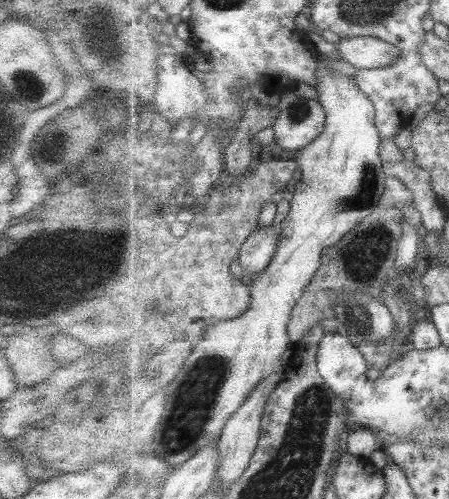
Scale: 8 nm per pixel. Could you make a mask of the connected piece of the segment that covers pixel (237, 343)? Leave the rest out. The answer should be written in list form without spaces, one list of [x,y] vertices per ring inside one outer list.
[[[313,46],[312,49],[320,64],[320,81],[317,82],[319,83],[317,88],[319,100],[326,108],[327,128],[317,141],[295,156],[299,163],[300,175],[295,195],[291,200],[292,209],[283,221],[282,238],[271,267],[265,273],[257,275],[257,279],[251,280],[253,304],[243,316],[209,327],[207,336],[196,345],[197,350],[193,351],[185,364],[183,370],[185,376],[177,376],[177,380],[173,382],[175,388],[171,388],[165,418],[159,412],[155,412],[153,418],[159,420],[155,422],[152,418],[150,422],[150,425],[157,424],[157,428],[154,428],[156,454],[175,467],[191,460],[201,449],[219,444],[229,419],[239,412],[239,409],[244,408],[261,382],[279,372],[286,372],[283,354],[287,349],[294,347],[289,334],[289,323],[297,303],[304,297],[307,285],[323,266],[323,252],[334,248],[351,230],[355,230],[365,218],[371,216],[377,210],[379,200],[386,191],[388,172],[380,155],[384,138],[376,121],[378,115],[376,103],[357,86],[353,76],[327,72],[321,64],[321,57],[324,54]]]

